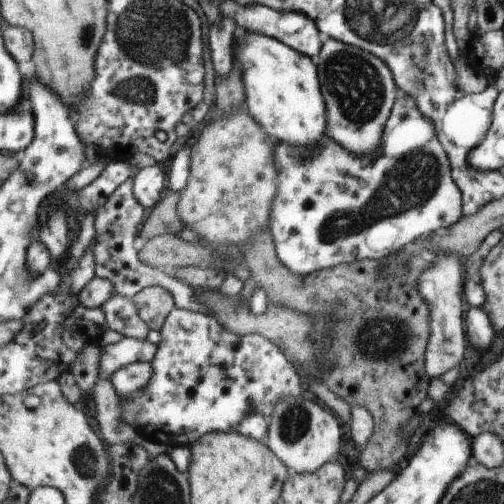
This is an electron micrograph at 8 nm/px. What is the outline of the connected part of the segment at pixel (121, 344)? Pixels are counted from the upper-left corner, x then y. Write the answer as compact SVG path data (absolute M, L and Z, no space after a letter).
M123 337L120 341L107 344L102 349L99 378L112 380L113 374L117 374L117 370L121 370L129 364L139 361L152 362L156 357L158 344L153 344L149 340Z

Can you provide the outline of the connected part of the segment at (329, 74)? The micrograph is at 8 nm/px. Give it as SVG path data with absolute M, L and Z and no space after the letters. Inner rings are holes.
M330 37L317 61L329 114L333 114L333 134L329 130L327 134L357 156L375 154L398 92L391 68L376 55Z

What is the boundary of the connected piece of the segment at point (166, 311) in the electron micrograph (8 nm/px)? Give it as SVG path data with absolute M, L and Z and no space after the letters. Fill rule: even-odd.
M161 285L144 288L133 298L141 318L153 330L163 330L163 325L172 310L177 308L176 298Z

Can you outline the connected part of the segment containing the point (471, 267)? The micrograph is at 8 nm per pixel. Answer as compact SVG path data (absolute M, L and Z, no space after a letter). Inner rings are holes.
M491 232L489 236L485 237L483 244L476 250L475 253L470 254L465 261L465 300L467 300L467 307L479 307L485 302L484 289L480 283L480 266L483 262L484 255L489 252L492 243L496 240L498 234Z

